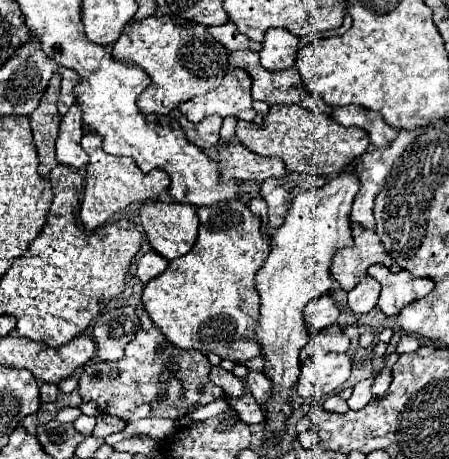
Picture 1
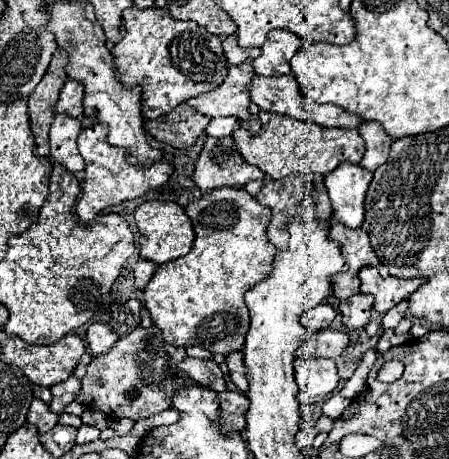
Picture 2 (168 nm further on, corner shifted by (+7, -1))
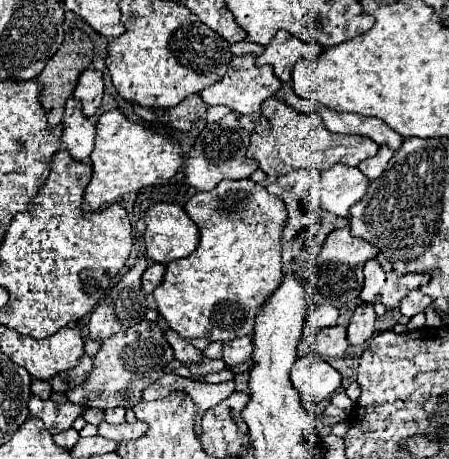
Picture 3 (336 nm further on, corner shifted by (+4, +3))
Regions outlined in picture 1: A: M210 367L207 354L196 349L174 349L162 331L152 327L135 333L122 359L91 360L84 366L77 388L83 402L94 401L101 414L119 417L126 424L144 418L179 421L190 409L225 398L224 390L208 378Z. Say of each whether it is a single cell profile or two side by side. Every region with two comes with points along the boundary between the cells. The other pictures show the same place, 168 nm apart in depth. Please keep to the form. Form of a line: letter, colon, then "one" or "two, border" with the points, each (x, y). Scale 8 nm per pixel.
A: one

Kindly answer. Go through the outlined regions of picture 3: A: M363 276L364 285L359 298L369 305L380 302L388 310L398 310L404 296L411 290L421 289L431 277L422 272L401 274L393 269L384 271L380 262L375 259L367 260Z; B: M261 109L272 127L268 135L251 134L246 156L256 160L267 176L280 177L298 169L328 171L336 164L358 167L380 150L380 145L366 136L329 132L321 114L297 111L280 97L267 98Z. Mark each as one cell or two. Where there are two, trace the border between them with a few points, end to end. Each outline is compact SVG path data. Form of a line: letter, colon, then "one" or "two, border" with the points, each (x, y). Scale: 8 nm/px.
A: one
B: one

